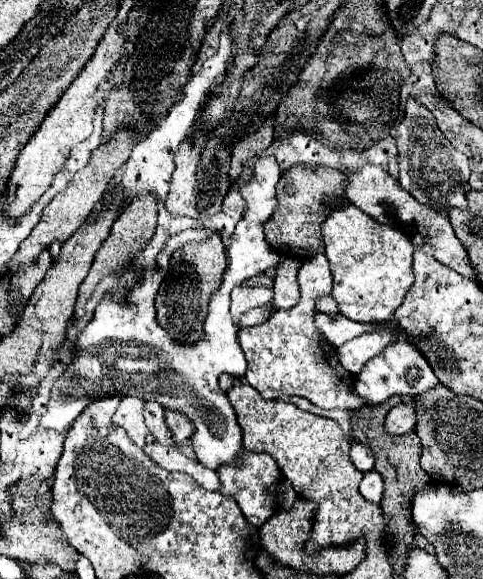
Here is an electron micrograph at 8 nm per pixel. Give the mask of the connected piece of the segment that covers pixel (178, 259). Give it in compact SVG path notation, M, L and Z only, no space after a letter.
M211 233L201 243L187 243L183 249L175 251L167 277L159 287L155 309L159 325L179 343L191 345L203 337L203 319L207 317L211 295L221 287L225 267L227 267L227 255L221 237L217 233Z

